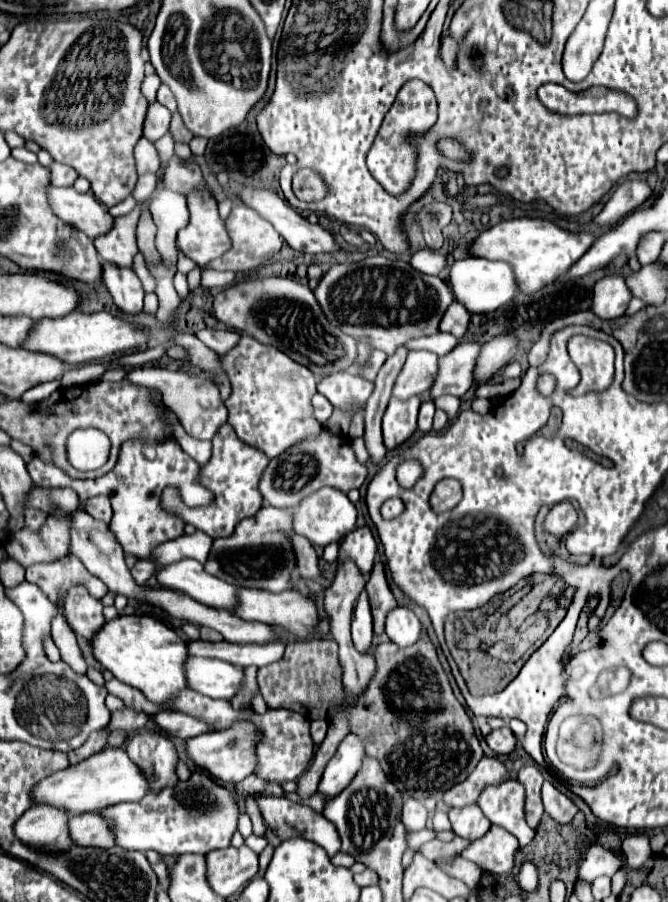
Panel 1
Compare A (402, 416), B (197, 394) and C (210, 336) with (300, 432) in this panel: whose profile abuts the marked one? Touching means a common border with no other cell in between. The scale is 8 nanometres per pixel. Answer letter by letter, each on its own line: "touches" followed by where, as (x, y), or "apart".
A: apart
B: touches (227, 411)
C: touches (234, 346)

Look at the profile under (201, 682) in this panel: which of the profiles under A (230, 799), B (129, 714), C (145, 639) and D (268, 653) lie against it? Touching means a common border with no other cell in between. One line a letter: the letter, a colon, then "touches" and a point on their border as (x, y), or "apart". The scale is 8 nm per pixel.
A: apart
B: apart
C: touches (186, 672)
D: touches (219, 659)

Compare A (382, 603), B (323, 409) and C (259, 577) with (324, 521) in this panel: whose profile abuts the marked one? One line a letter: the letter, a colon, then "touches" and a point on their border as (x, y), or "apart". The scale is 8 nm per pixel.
A: apart
B: apart
C: touches (293, 521)

